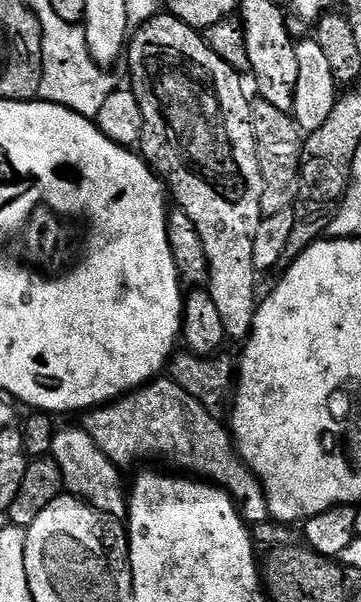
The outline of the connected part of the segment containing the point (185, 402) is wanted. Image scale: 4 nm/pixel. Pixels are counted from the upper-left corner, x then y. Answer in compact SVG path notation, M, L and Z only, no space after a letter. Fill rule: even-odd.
M160 377L122 399L86 412L81 427L116 467L126 469L141 462L146 455L151 459L168 459L175 466L172 468L226 491L248 524L266 523L271 514L263 484L239 456L239 448L230 430L224 424L222 427L215 418L197 397L189 397L181 385L169 377Z

